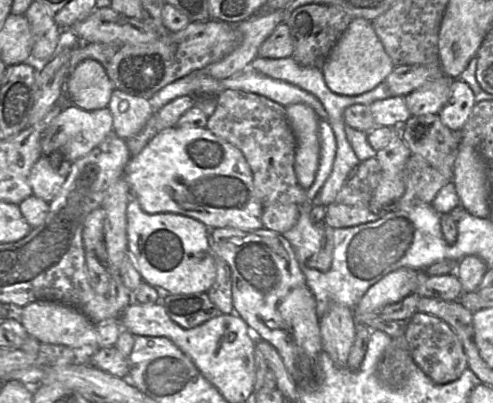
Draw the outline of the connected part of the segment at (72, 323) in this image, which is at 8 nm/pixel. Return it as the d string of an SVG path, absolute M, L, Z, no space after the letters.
M46 300L32 302L20 310L19 322L28 335L40 343L70 347L79 352L78 356L90 358L95 351L100 349L96 324L73 306Z

